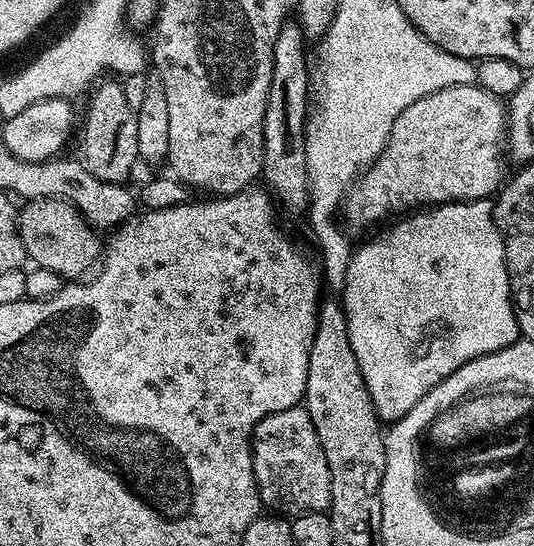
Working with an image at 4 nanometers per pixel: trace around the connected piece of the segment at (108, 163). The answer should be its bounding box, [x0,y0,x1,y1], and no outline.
[81,82,139,184]

